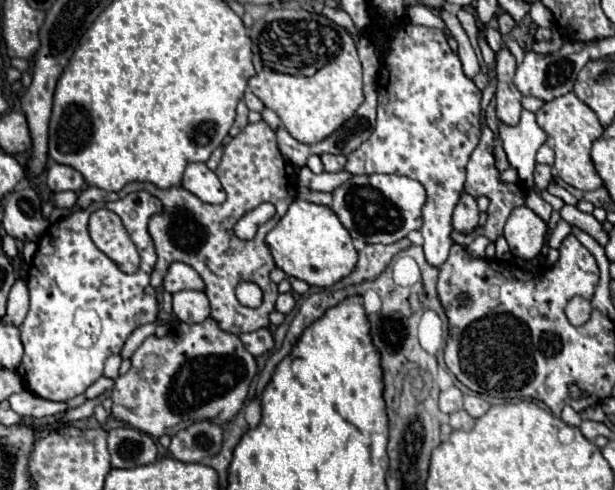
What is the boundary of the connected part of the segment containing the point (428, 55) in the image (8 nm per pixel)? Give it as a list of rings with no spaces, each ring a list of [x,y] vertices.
[[[408,22],[398,24],[392,32],[392,38],[386,44],[384,68],[380,72],[380,80],[386,80],[384,98],[378,102],[378,118],[372,136],[348,156],[346,170],[350,174],[400,174],[412,180],[418,180],[428,194],[428,202],[422,208],[424,226],[424,256],[426,262],[434,268],[440,268],[454,244],[450,238],[452,232],[452,210],[462,194],[466,182],[466,164],[470,160],[470,152],[478,146],[478,136],[482,134],[480,124],[480,100],[482,92],[476,84],[466,78],[462,72],[462,64],[456,52],[450,50],[446,36],[438,28],[428,26],[412,26]]]

